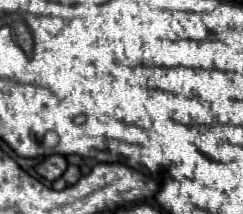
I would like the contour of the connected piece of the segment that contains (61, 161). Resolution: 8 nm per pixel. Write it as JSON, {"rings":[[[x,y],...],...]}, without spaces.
{"rings":[[[50,155],[50,157],[42,159],[34,169],[40,177],[44,177],[48,181],[56,181],[66,169],[66,159],[62,155]]]}

